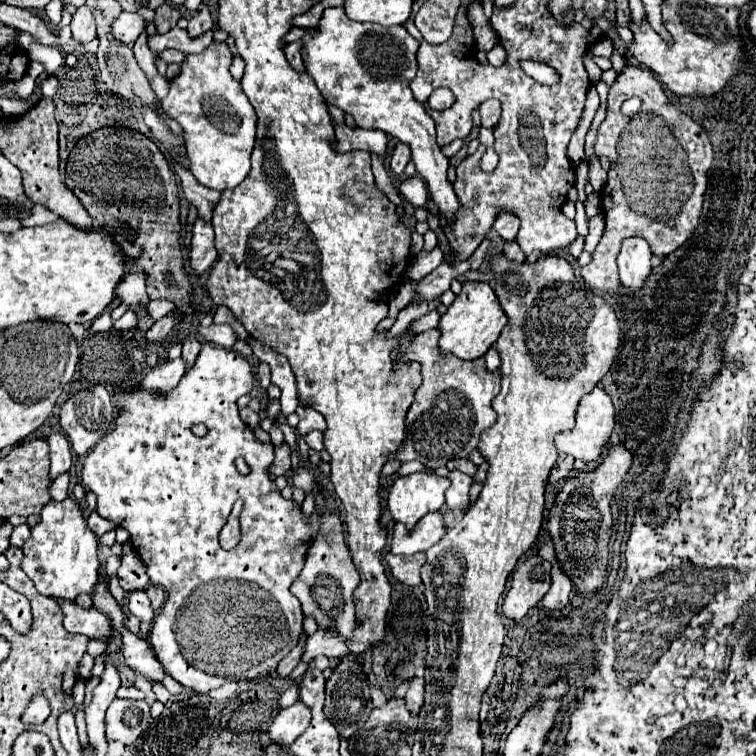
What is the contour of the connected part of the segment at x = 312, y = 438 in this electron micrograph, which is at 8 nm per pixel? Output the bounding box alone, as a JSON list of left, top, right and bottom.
[305,430,323,452]

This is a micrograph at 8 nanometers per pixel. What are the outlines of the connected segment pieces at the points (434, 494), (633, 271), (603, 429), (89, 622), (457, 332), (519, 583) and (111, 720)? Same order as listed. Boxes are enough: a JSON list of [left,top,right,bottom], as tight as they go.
[[387,472,447,530],[617,238,651,290],[555,386,615,462],[53,598,111,638],[437,282,507,360],[503,556,551,622],[107,698,149,744]]

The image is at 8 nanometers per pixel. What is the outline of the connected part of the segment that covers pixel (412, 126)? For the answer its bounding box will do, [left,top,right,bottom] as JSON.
[303,6,457,220]

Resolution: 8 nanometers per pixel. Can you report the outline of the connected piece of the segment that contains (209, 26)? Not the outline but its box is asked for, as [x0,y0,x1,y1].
[187,6,213,38]

